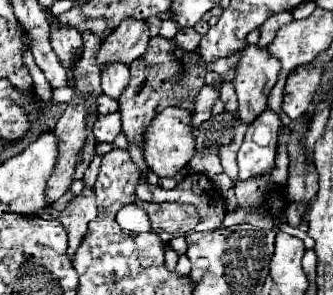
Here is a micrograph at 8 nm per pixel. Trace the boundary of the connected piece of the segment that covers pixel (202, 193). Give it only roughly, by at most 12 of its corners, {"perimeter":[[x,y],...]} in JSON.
{"perimeter":[[190,174],[176,188],[140,182],[146,202],[196,206],[196,232],[220,228],[226,214],[222,196],[206,174]]}

